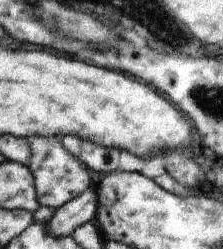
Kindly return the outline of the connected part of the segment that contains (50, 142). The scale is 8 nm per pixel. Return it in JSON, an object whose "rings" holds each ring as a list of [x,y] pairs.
{"rings":[[[32,136],[29,139],[31,156],[27,168],[31,170],[35,178],[36,192],[40,192],[40,205],[58,209],[64,204],[70,203],[79,195],[88,191],[92,180],[88,176],[90,170],[80,164],[78,156],[72,156],[62,146],[62,136]]]}

